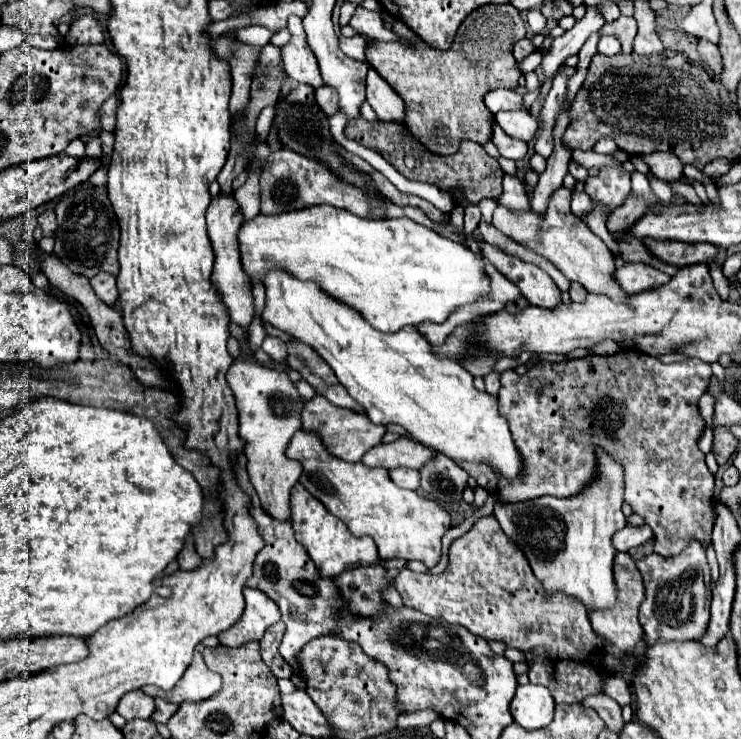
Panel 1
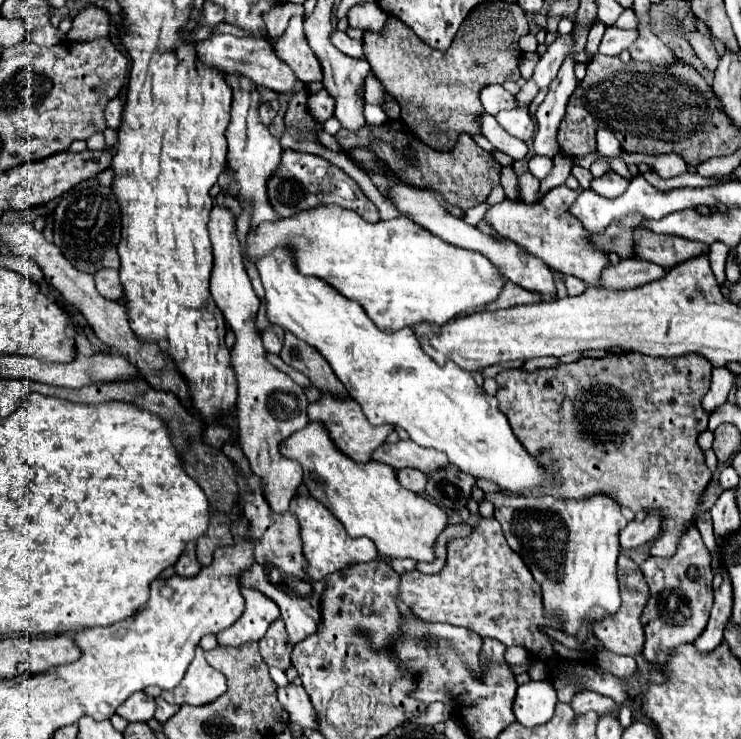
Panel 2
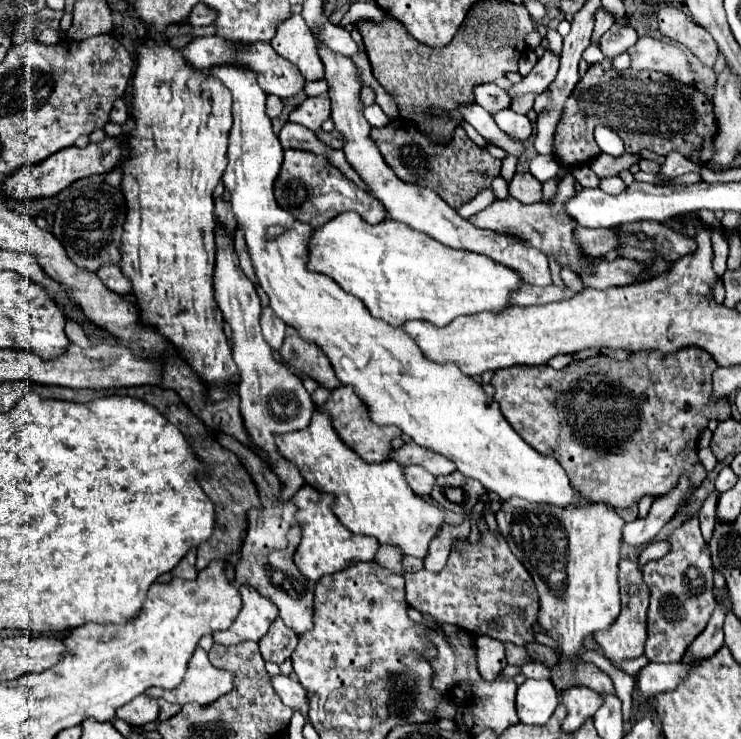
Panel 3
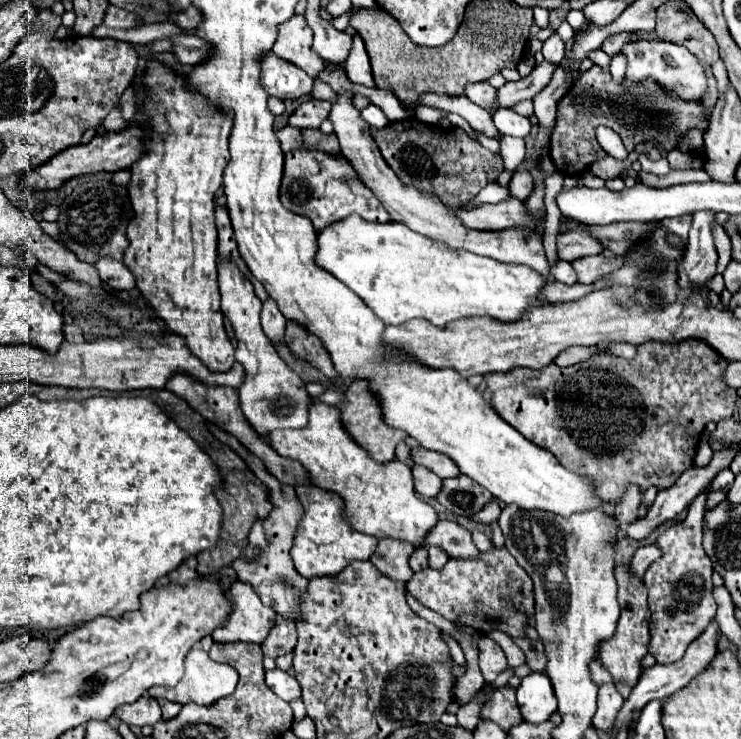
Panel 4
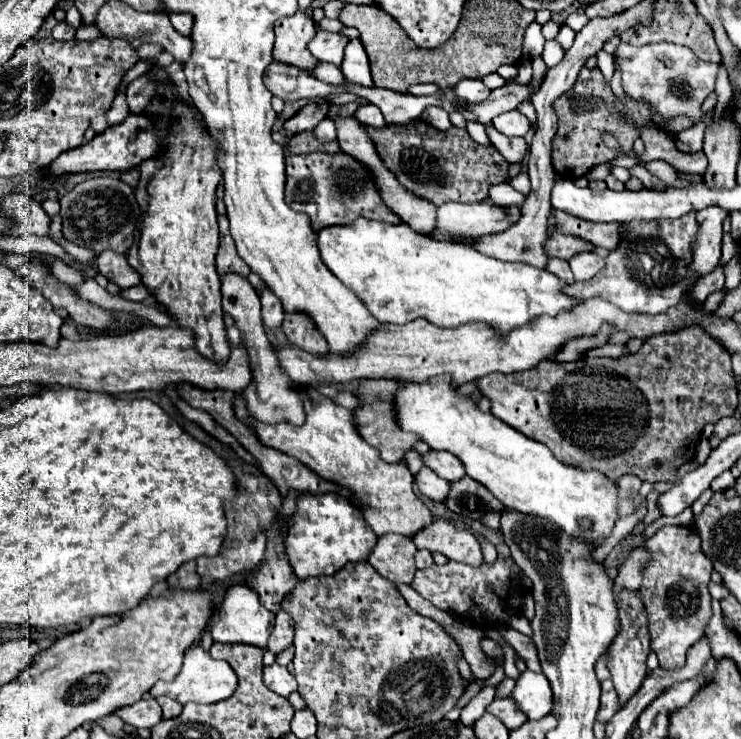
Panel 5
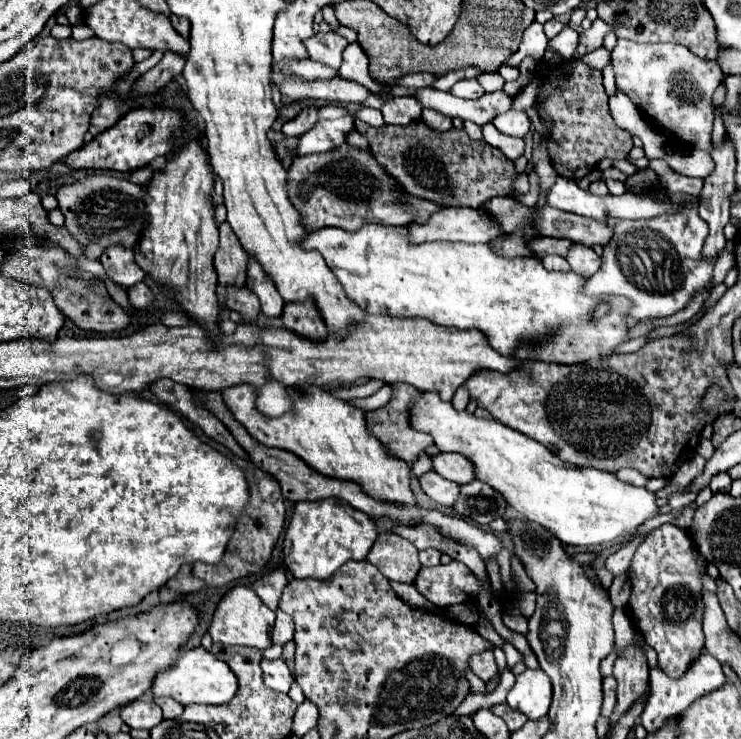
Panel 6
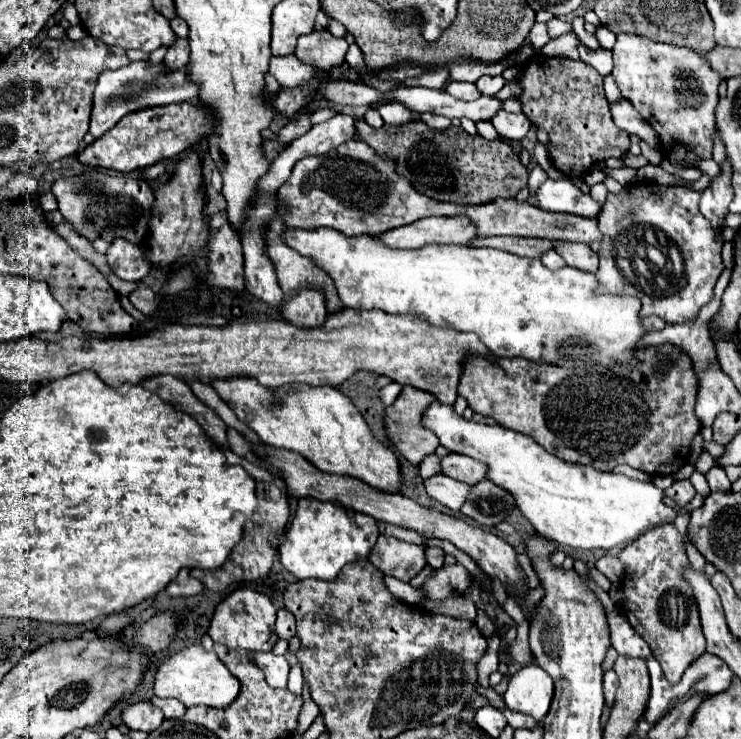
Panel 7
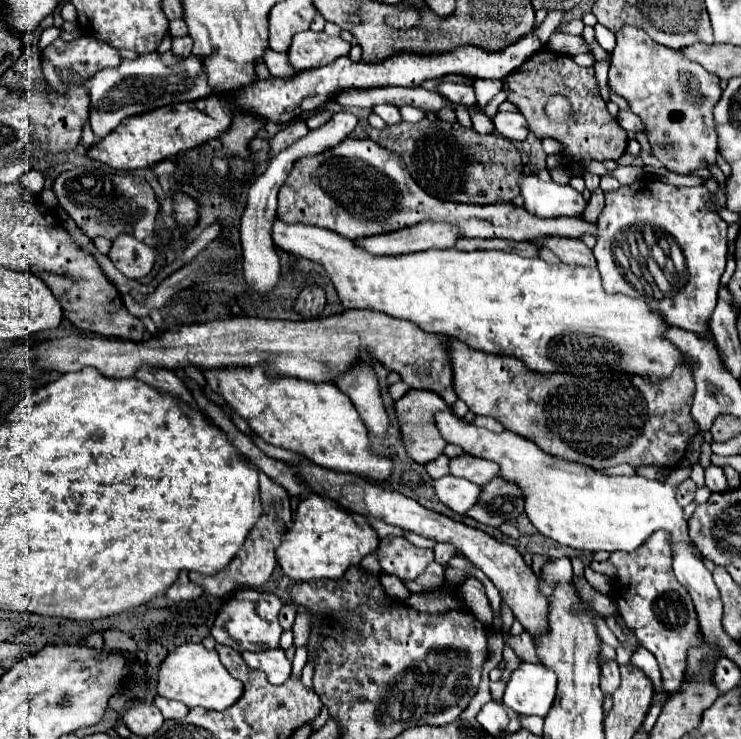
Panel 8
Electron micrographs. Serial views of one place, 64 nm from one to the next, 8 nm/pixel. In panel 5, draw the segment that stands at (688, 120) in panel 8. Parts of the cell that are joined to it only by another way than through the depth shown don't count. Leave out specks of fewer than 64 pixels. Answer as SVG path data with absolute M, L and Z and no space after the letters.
M666 42L646 46L620 44L614 52L614 64L616 70L620 70L622 88L632 100L650 104L664 118L686 116L692 124L712 124L712 114L704 112L702 104L710 92L714 92L716 74L720 68L718 64L702 62L690 52L690 48Z

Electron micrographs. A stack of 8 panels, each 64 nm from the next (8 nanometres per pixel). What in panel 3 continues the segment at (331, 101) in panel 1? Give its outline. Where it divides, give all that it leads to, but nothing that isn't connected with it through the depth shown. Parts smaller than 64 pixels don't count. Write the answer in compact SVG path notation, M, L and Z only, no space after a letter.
M316 96L306 98L292 114L290 122L302 124L314 132L321 130L322 122L330 118L330 98L328 96Z

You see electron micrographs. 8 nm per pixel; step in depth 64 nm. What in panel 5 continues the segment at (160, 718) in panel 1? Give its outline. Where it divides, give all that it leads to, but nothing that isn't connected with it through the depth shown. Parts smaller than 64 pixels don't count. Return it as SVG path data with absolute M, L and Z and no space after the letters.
M158 696L156 700L164 712L164 718L176 718L182 712L182 704L178 704L176 700L172 700L168 696Z

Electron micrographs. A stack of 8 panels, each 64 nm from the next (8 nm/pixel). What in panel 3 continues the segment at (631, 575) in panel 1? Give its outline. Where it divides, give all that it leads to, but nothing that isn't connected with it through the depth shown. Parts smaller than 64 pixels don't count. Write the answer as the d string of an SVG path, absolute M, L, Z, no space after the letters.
M622 560L620 562L620 594L622 594L622 612L620 618L614 622L614 626L610 628L610 634L596 634L594 640L598 642L598 646L602 648L604 656L616 666L620 662L632 660L632 658L640 658L644 654L644 642L648 638L646 634L646 616L648 616L648 586L642 580L642 574L638 570L636 562L630 560Z

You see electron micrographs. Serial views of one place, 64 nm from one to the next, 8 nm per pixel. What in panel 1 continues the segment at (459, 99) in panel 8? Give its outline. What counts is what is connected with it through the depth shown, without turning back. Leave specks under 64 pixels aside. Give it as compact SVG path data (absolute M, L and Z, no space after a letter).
M496 88L484 96L484 104L492 114L496 114L500 110L520 110L522 108L522 96L512 92L512 90Z

